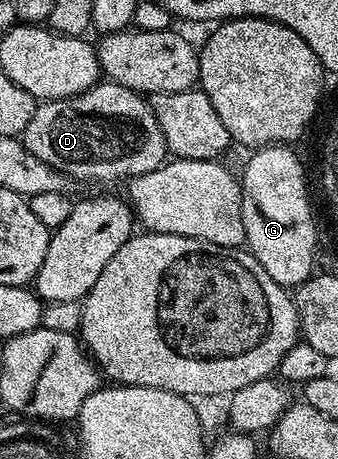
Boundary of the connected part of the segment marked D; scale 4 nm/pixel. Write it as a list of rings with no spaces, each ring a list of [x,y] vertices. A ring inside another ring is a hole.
[[[109,79],[75,97],[41,102],[35,108],[32,119],[28,119],[28,127],[21,133],[20,140],[22,148],[32,151],[32,155],[52,167],[55,173],[67,178],[75,177],[78,181],[133,179],[160,168],[168,157],[164,131],[160,131],[160,123],[156,123],[149,100],[143,94]]]

